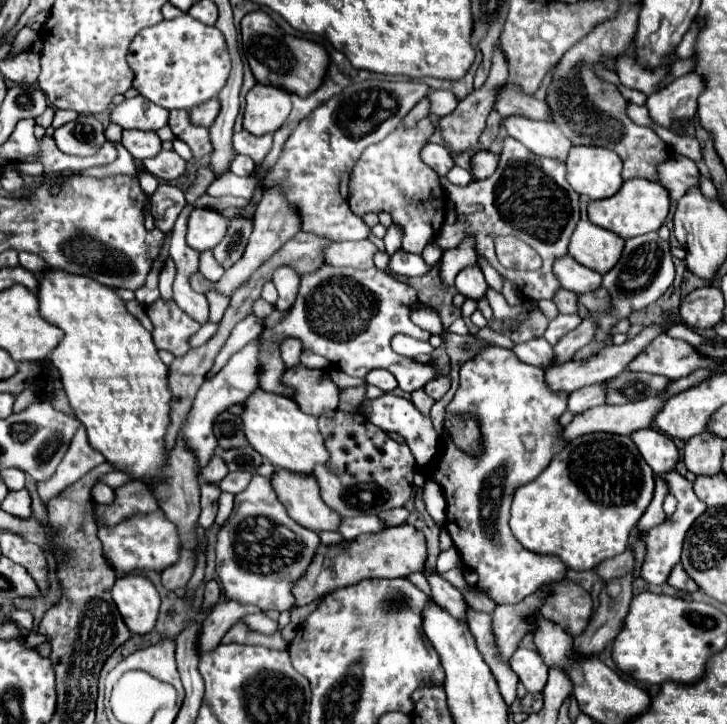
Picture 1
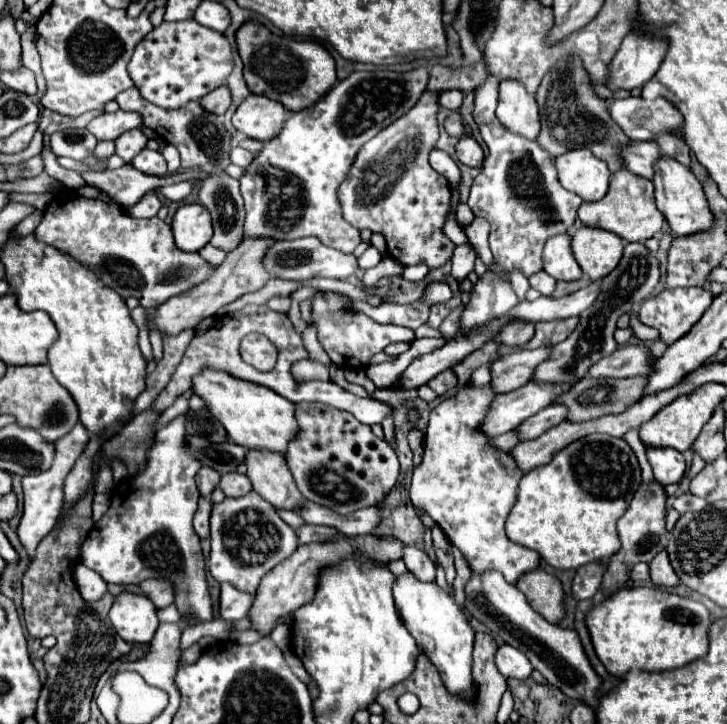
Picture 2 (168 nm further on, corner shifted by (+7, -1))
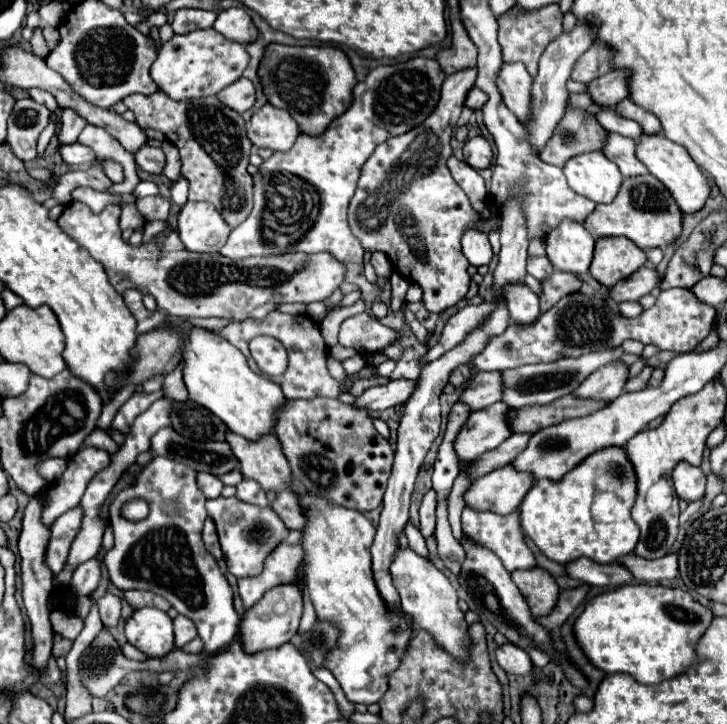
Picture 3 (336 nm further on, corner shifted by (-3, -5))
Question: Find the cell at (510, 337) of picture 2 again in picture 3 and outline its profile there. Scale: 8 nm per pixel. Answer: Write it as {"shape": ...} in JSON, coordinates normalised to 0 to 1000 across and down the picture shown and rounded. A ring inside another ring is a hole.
{"shape":[[[704,395],[693,406],[704,445],[715,450],[726,450],[726,445],[737,445],[743,439],[743,414],[726,395]]]}

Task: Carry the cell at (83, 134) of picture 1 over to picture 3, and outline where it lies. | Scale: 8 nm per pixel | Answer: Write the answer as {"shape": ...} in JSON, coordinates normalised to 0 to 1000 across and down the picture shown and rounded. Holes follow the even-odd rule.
{"shape":[[[102,196],[96,202],[85,202],[83,204],[83,213],[85,213],[85,221],[96,229],[113,229],[113,227],[124,227],[132,213],[127,213],[127,204],[110,199],[110,196]]]}

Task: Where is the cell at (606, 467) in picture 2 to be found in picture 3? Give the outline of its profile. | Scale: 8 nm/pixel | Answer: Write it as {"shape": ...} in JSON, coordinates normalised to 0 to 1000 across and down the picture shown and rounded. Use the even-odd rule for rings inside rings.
{"shape":[[[856,616],[820,622],[806,630],[768,666],[737,663],[715,699],[721,738],[768,779],[812,771],[823,779],[842,779],[864,768],[878,749],[878,727],[867,713],[875,693],[875,652]]]}

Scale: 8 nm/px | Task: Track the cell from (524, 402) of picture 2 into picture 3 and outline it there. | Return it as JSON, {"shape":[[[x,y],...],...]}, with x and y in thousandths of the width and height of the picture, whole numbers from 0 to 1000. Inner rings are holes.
{"shape":[[[693,555],[649,569],[624,610],[630,633],[655,635],[660,627],[688,616],[704,599],[704,591],[699,588],[699,569],[702,564],[693,561]]]}

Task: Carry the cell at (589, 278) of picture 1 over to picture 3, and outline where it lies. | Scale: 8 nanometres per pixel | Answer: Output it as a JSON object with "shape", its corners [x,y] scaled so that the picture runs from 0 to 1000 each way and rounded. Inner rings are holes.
{"shape":[[[773,307],[751,331],[751,354],[773,376],[809,378],[817,348],[814,323],[795,307]]]}

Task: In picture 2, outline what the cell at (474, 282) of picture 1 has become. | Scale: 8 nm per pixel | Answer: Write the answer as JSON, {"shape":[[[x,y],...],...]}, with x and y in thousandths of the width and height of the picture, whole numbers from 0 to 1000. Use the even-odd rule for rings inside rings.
{"shape":[[[644,334],[627,340],[622,354],[622,381],[627,387],[644,384],[644,378],[652,373],[652,359],[655,359],[655,345]]]}

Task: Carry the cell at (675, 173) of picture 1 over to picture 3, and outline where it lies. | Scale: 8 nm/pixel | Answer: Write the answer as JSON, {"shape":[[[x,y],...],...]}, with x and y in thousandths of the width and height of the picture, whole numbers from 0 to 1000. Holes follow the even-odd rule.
{"shape":[[[836,185],[836,193],[828,210],[834,213],[836,221],[842,221],[853,232],[853,238],[861,246],[891,240],[891,232],[880,227],[880,221],[875,218],[875,193],[869,191],[858,191],[853,185]]]}

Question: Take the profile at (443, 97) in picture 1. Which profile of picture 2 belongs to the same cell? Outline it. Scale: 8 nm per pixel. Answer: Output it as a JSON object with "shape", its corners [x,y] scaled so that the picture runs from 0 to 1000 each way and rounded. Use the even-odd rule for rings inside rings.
{"shape":[[[613,124],[605,130],[605,146],[616,149],[616,152],[630,152],[635,144],[638,130],[633,124]]]}

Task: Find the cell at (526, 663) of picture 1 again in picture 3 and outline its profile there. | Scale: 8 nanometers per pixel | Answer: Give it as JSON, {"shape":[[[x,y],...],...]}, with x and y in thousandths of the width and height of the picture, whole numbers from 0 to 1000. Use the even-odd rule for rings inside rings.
{"shape":[[[693,890],[688,895],[682,895],[682,912],[685,917],[699,928],[699,931],[715,931],[715,934],[726,934],[732,928],[732,912],[729,906],[707,892],[707,890]]]}

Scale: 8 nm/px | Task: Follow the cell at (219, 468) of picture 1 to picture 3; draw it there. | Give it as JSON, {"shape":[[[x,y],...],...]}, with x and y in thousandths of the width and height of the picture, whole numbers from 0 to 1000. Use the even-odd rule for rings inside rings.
{"shape":[[[281,652],[272,655],[272,671],[283,688],[300,688],[305,682],[305,674],[308,674],[303,660],[297,660],[292,655],[281,655]]]}

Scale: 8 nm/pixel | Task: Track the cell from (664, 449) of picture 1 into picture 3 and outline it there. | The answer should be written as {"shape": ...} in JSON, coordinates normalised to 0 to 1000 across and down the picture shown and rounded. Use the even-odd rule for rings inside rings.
{"shape":[[[933,638],[930,649],[924,649],[924,666],[935,691],[955,693],[968,685],[971,657],[960,644],[952,644],[946,638]]]}

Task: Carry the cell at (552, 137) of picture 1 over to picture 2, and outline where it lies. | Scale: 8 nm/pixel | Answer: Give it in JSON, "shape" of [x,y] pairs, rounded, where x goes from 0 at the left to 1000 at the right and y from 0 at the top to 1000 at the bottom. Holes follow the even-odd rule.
{"shape":[[[710,110],[688,113],[688,138],[682,149],[685,166],[691,166],[702,180],[735,193],[743,180],[740,146],[732,130]]]}

